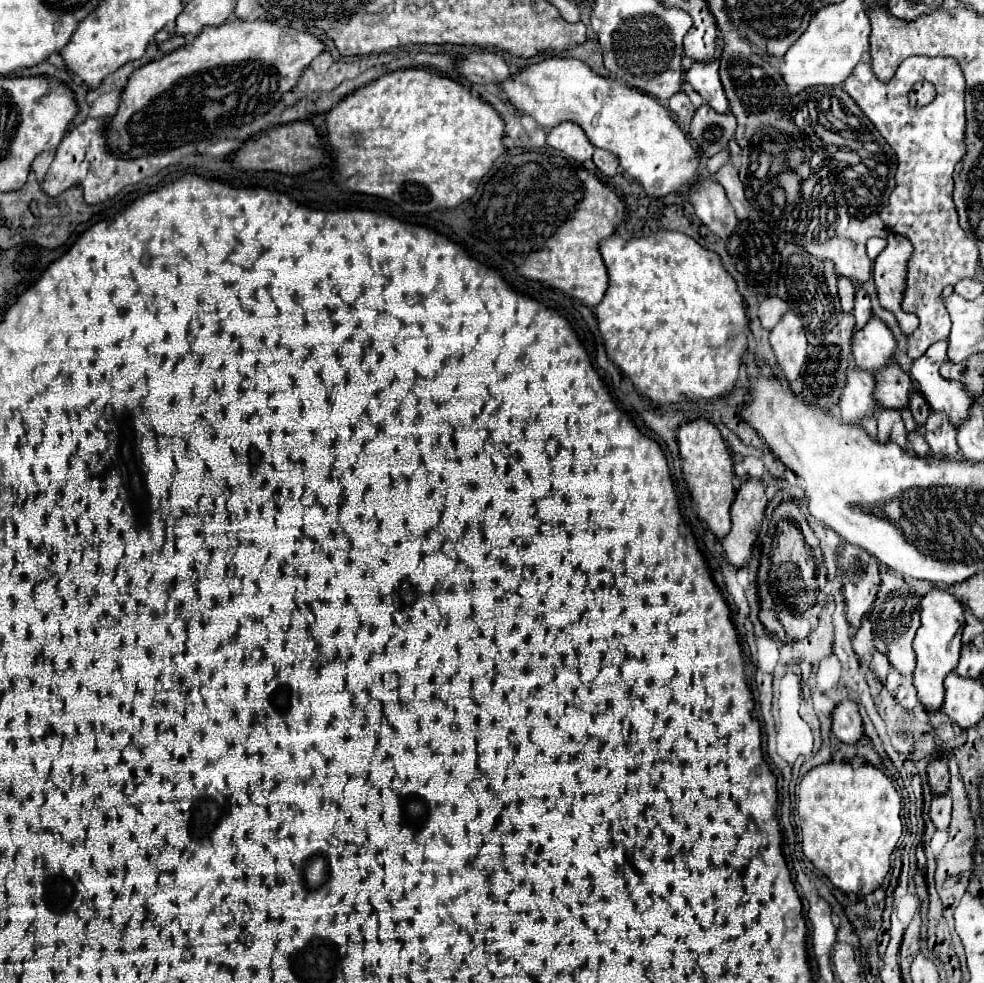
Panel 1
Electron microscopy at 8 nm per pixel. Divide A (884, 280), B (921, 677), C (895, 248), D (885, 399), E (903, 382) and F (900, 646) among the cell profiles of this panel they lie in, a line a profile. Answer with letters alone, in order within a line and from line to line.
A C
B
D E
F

